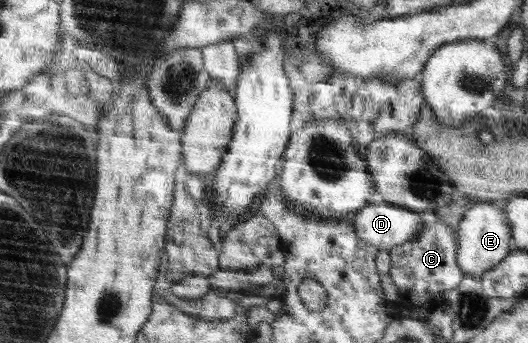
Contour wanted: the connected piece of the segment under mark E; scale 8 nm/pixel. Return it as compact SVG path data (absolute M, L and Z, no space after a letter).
M475 203L466 212L462 212L458 222L456 264L462 274L481 278L484 273L502 264L511 255L512 225L510 218L506 216L506 210L499 203Z

